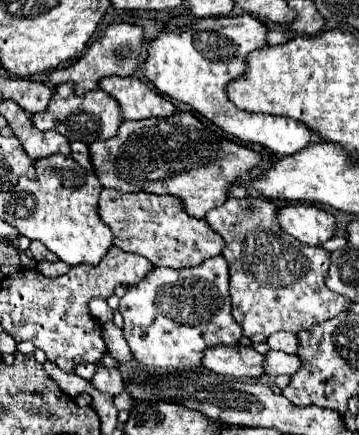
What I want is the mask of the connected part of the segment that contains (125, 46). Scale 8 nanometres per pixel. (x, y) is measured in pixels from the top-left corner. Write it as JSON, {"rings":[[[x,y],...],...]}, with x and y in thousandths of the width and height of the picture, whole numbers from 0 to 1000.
{"rings":[[[312,55],[295,64],[284,87],[256,97],[245,115],[201,147],[162,156],[134,170],[139,193],[173,193],[173,189],[201,189],[206,193],[206,216],[234,216],[251,207],[273,202],[273,189],[290,175],[362,175],[379,166],[384,152],[396,152],[407,138],[407,97],[396,87],[396,64],[368,60],[368,55]]]}

